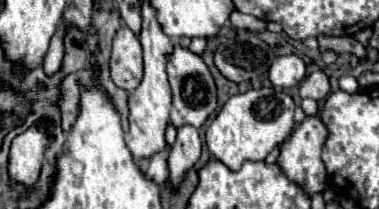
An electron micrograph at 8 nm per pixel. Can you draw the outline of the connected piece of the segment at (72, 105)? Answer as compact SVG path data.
M71 73L65 81L63 81L63 97L61 97L61 113L63 113L63 121L61 127L65 131L69 131L69 127L75 125L75 117L79 115L79 101L81 101L81 85L77 81L77 75Z

